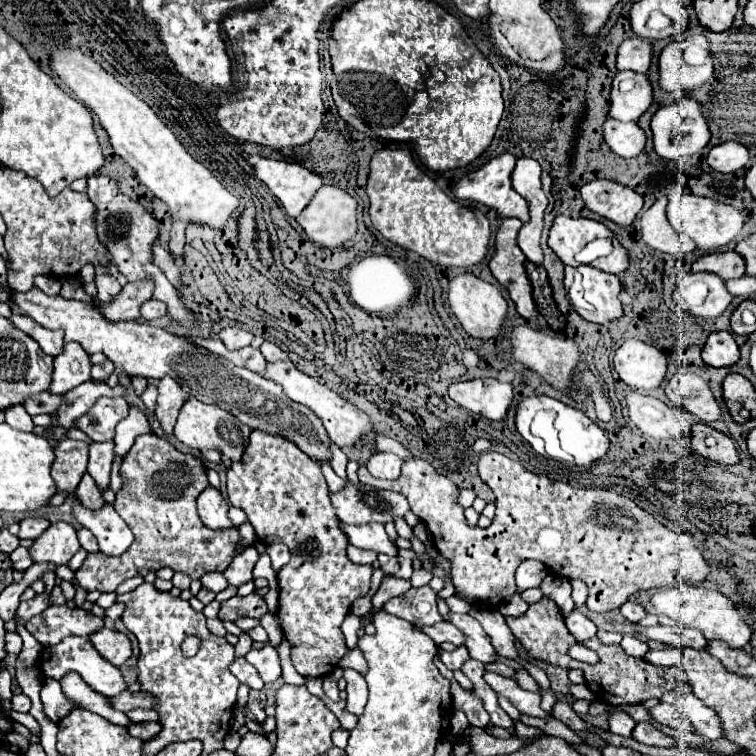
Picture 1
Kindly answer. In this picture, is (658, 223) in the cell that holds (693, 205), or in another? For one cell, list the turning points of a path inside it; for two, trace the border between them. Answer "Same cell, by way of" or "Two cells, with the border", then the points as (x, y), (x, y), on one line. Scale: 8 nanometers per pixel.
Two cells, with the border (668, 202), (667, 213), (671, 227), (678, 234), (690, 237), (696, 243), (696, 246)

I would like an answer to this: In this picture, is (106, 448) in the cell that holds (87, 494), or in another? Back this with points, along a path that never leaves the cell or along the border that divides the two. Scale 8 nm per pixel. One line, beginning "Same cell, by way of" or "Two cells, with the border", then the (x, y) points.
Two cells, with the border (87, 473), (90, 474), (90, 476), (92, 476), (94, 482), (96, 483), (96, 486), (98, 487), (98, 490), (102, 493)

